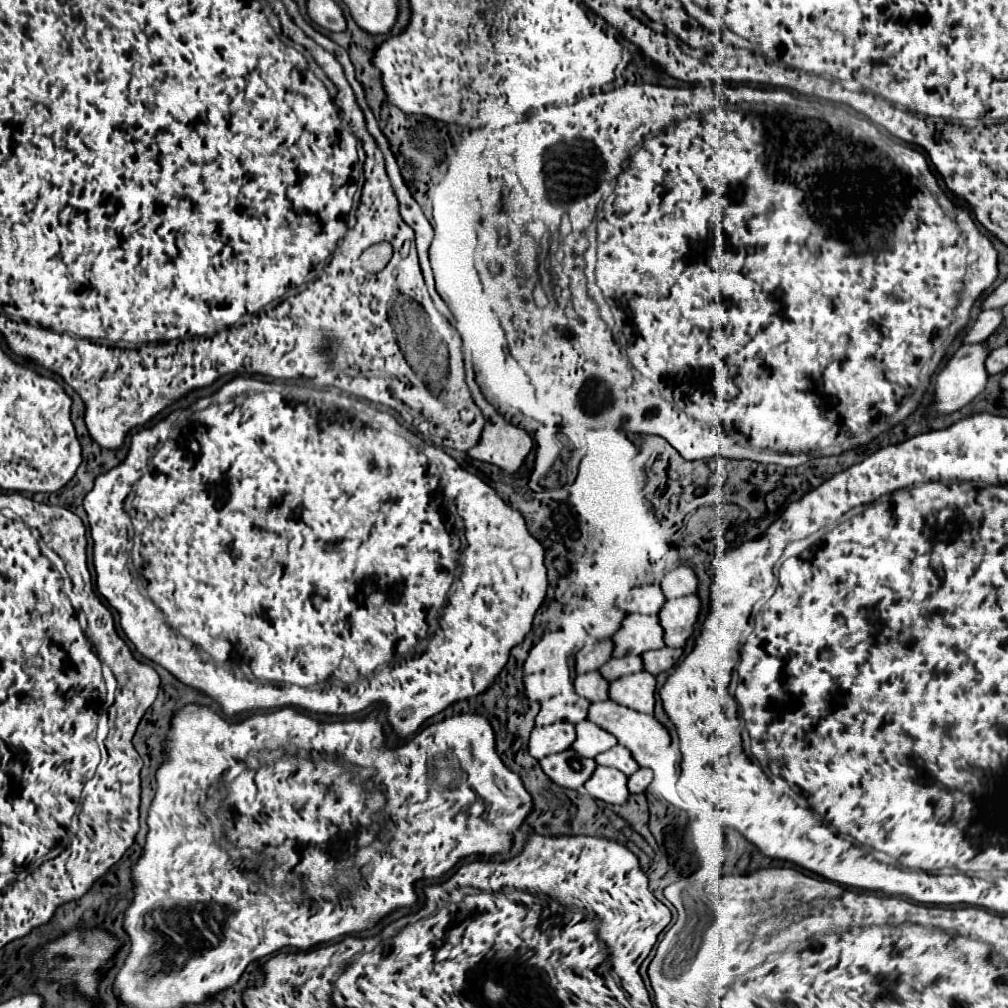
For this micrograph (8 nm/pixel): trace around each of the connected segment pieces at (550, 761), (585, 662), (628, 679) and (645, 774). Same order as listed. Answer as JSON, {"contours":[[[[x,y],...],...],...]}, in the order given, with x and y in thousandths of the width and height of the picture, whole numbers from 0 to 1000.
{"contours":[[[[566,742],[557,746],[557,748],[549,748],[549,750],[541,750],[535,754],[539,766],[553,778],[559,782],[576,782],[580,778],[580,774],[588,768],[590,764],[590,754],[586,752],[576,752],[572,750]]],[[[604,633],[590,639],[584,637],[570,651],[570,667],[580,669],[580,667],[594,665],[606,653],[606,647],[608,647],[608,637]]],[[[632,667],[612,673],[604,679],[604,694],[638,708],[648,708],[650,671],[644,667]]],[[[634,762],[628,770],[622,772],[622,782],[626,788],[636,788],[648,774],[648,766],[644,762]]]]}

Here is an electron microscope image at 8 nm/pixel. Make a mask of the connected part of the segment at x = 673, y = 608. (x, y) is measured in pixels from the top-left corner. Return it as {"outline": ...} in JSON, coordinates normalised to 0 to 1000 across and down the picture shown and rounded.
{"outline":[[[676,591],[662,595],[654,607],[654,617],[658,623],[658,635],[664,643],[678,643],[680,635],[688,629],[688,621],[693,611],[695,597],[691,591]]]}

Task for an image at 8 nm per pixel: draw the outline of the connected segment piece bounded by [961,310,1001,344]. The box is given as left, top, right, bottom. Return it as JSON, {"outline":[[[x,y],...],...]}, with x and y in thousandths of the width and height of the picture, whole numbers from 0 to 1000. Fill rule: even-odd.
{"outline":[[[993,308],[973,310],[971,315],[965,319],[965,323],[957,327],[957,331],[953,335],[953,341],[975,339],[977,335],[981,335],[985,331],[985,327],[989,327],[991,321],[993,321]]]}

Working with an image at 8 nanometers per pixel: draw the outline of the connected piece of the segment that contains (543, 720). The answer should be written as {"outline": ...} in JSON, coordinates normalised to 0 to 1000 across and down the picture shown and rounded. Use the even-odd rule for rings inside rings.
{"outline":[[[570,687],[555,688],[551,692],[537,696],[537,704],[531,712],[531,720],[543,720],[557,714],[572,718],[582,712],[582,702],[584,702],[584,696],[576,694],[576,690],[572,690]]]}

